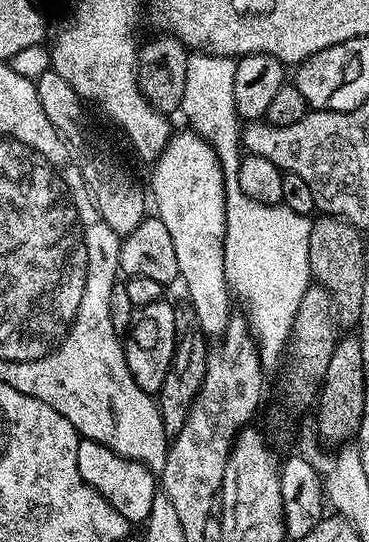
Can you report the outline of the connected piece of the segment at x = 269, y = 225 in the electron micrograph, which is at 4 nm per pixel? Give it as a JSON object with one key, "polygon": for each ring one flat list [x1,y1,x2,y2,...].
{"polygon":[[193,52,187,60,187,81,183,87,183,100,180,113,185,114,193,133,206,138,221,161,221,171,225,173,225,278,234,295,241,294,245,301,245,310,249,313,249,326,252,337,259,347,261,365,270,368,282,361,287,350,289,334,295,324,295,312,299,312,299,300,303,300,303,292,311,285,309,273,309,233,312,221,299,212,291,212,285,205,264,206,251,200,239,188,237,173,243,157,242,131,237,130,239,119,235,108,235,68,237,58,227,54,212,52]]}

